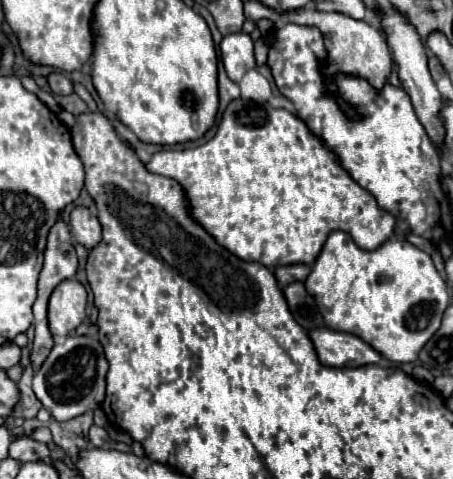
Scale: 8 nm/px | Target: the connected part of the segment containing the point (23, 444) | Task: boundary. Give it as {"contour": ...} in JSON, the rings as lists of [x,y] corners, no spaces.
{"contour":[[[19,437],[11,443],[9,447],[9,457],[17,459],[19,463],[25,461],[39,461],[39,459],[47,459],[49,457],[49,449],[45,443],[37,443],[29,437]]]}

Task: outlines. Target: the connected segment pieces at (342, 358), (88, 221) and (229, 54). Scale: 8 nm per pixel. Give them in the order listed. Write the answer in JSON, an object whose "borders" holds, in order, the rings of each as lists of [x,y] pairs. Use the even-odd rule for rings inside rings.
{"borders":[[[[315,329],[309,335],[315,345],[317,357],[323,365],[363,367],[381,361],[381,355],[373,351],[373,347],[369,347],[363,339],[357,339],[355,335],[331,331],[331,329]]],[[[75,207],[71,211],[71,235],[77,243],[81,243],[87,251],[91,251],[101,241],[101,225],[95,215],[85,207]]],[[[231,33],[221,41],[221,59],[227,75],[239,83],[243,73],[255,67],[253,41],[247,33]]]]}

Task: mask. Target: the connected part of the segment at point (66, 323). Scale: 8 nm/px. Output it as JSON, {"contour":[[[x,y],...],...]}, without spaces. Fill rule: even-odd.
{"contour":[[[65,279],[59,283],[49,299],[49,329],[53,337],[65,337],[75,331],[87,309],[87,291],[77,279]]]}

